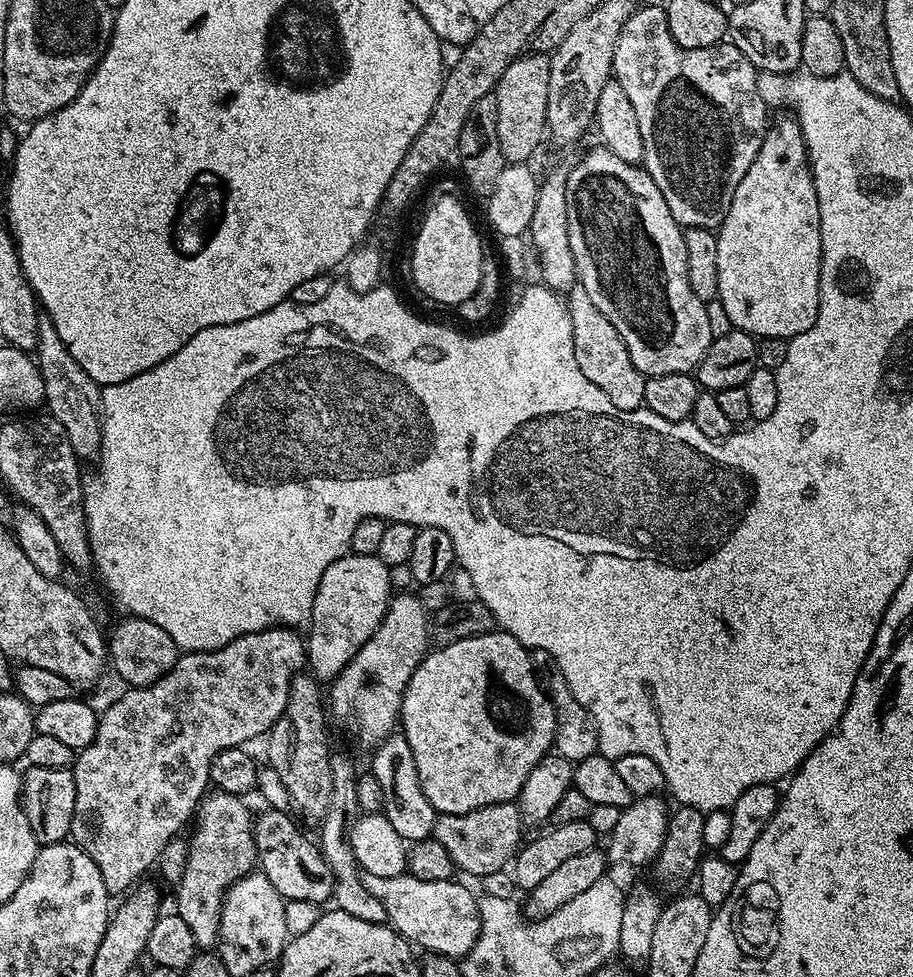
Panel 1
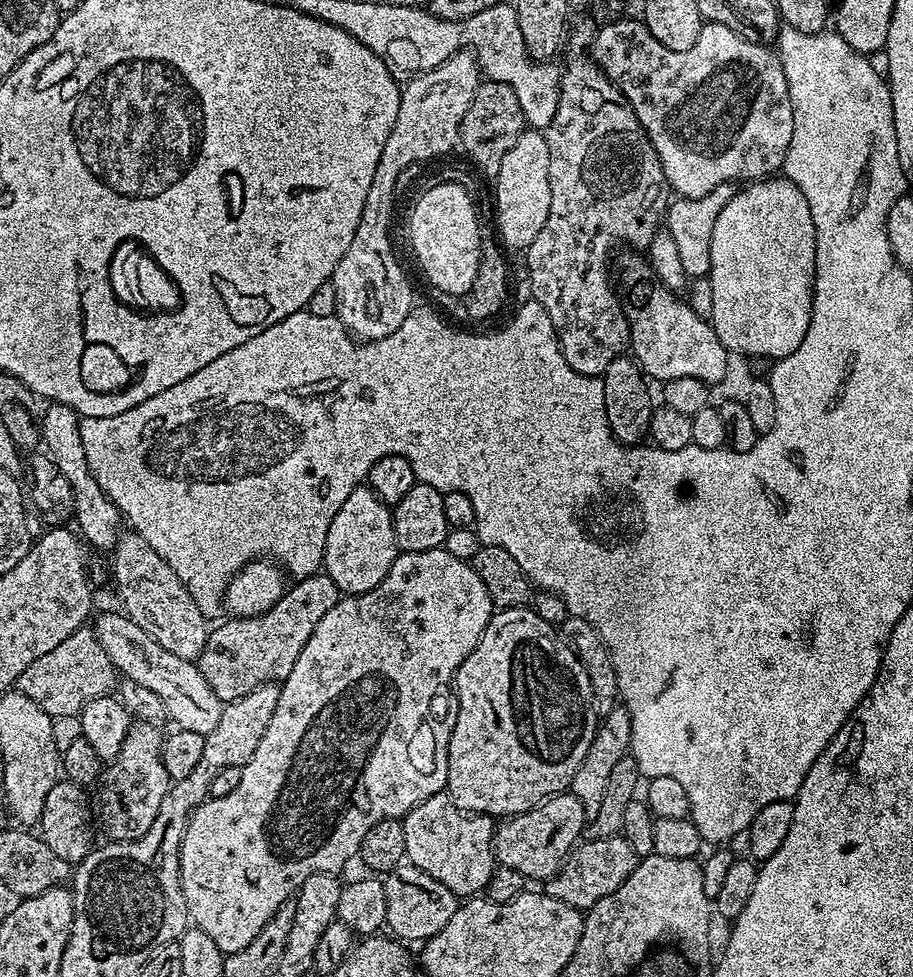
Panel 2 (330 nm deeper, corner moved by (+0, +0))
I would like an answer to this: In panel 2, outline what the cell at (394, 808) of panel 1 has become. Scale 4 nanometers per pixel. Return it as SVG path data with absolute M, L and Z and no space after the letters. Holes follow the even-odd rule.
M447 794L426 798L402 818L407 863L423 868L458 898L479 897L492 881L492 873L498 867L492 849L493 831L493 817L463 812Z

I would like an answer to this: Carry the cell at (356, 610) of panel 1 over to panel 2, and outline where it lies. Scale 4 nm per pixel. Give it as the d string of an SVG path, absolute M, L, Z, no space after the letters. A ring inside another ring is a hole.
M367 486L355 488L342 502L330 530L326 530L324 547L323 575L328 576L345 596L366 594L386 578L390 566L398 555L394 526L392 525L392 508L383 504Z

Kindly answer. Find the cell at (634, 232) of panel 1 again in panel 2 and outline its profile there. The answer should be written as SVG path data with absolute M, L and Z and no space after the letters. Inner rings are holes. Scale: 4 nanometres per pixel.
M632 255L636 256L624 256L620 260L620 284L622 287L624 287L624 292L622 291L622 300L626 305L626 311L628 313L628 338L630 341L630 352L636 363L644 369L645 373L647 373L647 375L651 377L653 381L655 381L654 379L656 379L657 382L663 382L666 380L673 380L674 378L698 378L704 384L715 386L715 384L718 383L719 380L722 379L728 372L728 359L730 359L728 349L722 346L722 342L718 338L718 334L713 330L711 323L709 323L705 317L703 320L703 318L700 317L699 314L696 313L686 301L680 300L684 298L681 298L679 295L677 295L677 293L672 292L669 290L669 288L660 284L659 280L652 275L652 270L648 266L648 261L643 255Z

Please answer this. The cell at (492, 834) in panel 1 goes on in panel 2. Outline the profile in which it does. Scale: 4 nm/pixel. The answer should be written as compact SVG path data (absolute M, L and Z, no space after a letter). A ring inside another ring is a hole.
M565 790L556 796L549 796L530 810L501 819L492 834L492 849L499 867L518 870L518 874L529 881L547 882L562 867L564 860L585 835L583 832L586 832L586 817L582 802L578 802L570 790Z

